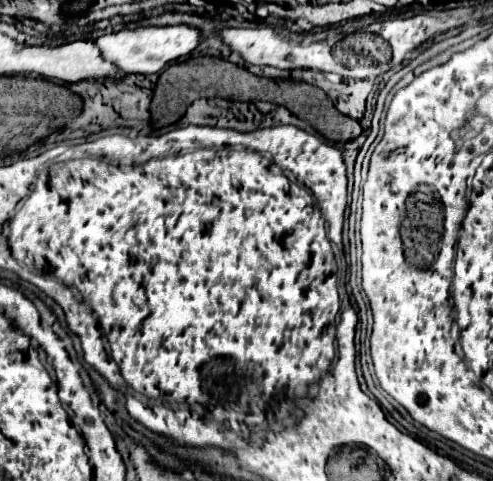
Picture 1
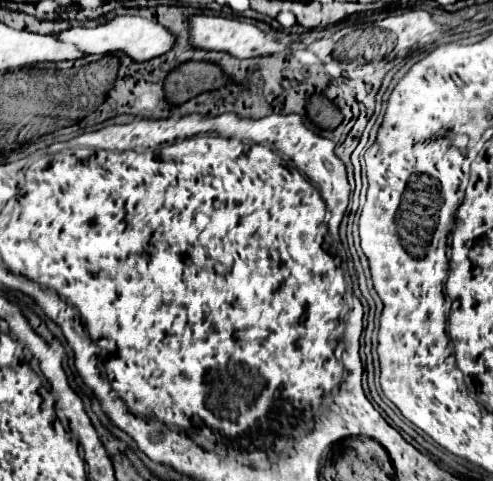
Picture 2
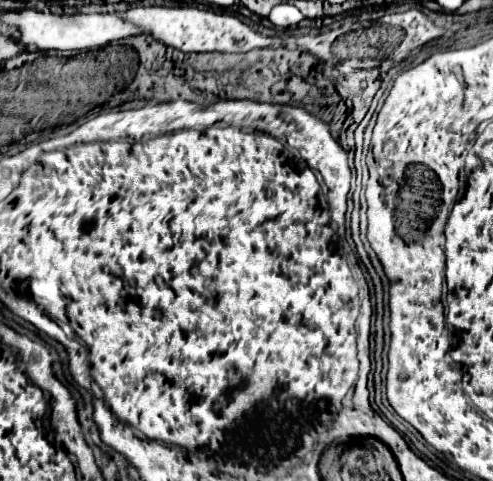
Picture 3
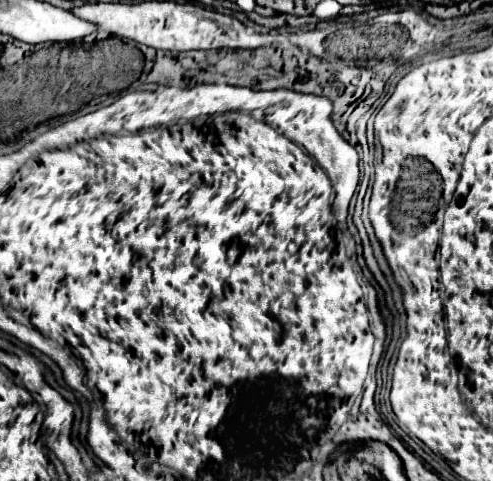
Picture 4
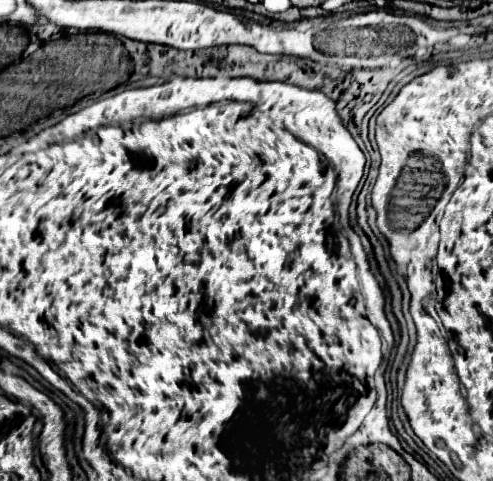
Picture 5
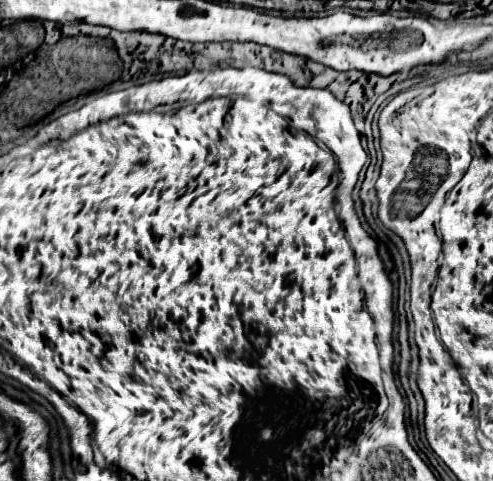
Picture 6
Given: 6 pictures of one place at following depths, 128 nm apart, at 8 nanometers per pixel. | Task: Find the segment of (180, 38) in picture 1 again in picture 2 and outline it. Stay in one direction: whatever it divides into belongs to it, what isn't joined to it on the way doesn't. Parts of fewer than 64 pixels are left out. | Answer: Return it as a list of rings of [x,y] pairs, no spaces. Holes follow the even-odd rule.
[[[114,16],[112,20],[106,20],[106,22],[102,22],[102,24],[94,26],[94,28],[88,28],[88,26],[72,26],[68,30],[56,32],[52,36],[56,40],[68,42],[68,44],[72,44],[78,50],[88,52],[88,54],[100,54],[102,56],[102,54],[116,54],[118,52],[118,54],[130,56],[136,62],[144,62],[144,60],[162,56],[174,44],[174,36],[172,36],[170,30],[166,30],[158,22],[148,20],[148,18],[142,18],[142,16]]]

